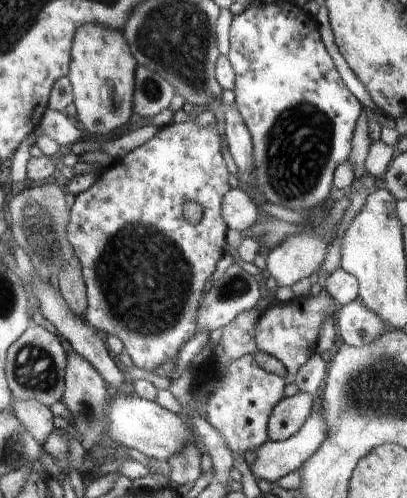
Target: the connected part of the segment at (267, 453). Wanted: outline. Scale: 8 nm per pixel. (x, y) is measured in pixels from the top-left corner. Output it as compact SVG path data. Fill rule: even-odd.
M322 407L314 408L311 416L307 418L306 424L294 437L278 442L269 440L264 446L260 446L257 458L252 464L251 472L256 479L262 478L266 482L277 481L289 472L298 470L302 466L302 462L306 462L306 458L310 458L320 448L320 444L326 440L326 436L328 436L328 426L326 426L326 420L322 416Z

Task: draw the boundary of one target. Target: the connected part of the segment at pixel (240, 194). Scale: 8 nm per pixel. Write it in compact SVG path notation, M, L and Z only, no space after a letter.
M240 187L232 189L224 200L224 218L231 228L242 231L250 228L261 215L258 206Z

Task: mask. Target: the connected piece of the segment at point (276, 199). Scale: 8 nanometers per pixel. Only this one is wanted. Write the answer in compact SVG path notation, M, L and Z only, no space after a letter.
M263 4L261 6L250 5L243 13L236 15L231 30L231 50L230 60L232 60L236 74L236 108L240 109L240 116L244 120L244 124L250 131L250 138L253 144L253 162L254 162L254 180L256 180L256 188L262 192L262 196L267 202L290 208L290 210L308 210L308 208L316 208L318 204L322 204L328 196L330 196L330 188L332 188L332 178L334 176L334 168L346 162L350 154L352 146L352 138L357 125L357 120L362 114L362 106L356 100L356 96L352 92L348 92L348 88L344 86L340 74L334 68L332 58L328 56L320 34L316 30L316 22L314 16L300 12L298 6L292 6L288 10L284 10L284 6L280 4Z

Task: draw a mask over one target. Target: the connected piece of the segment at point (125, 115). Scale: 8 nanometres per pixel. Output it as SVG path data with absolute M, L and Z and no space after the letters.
M84 24L74 40L70 78L75 90L79 120L93 135L116 132L134 116L139 62L123 30L104 24Z

